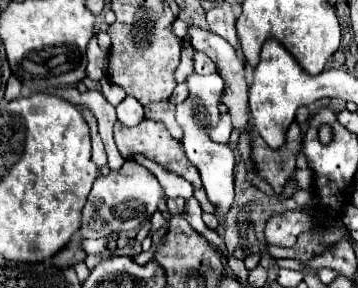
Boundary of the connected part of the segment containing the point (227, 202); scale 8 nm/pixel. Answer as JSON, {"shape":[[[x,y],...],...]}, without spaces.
{"shape":[[[193,74],[187,78],[187,86],[189,86],[189,98],[181,104],[177,104],[177,122],[185,132],[183,138],[183,148],[187,158],[191,160],[191,164],[199,170],[201,180],[203,180],[203,188],[211,200],[211,204],[215,206],[215,216],[219,220],[219,224],[225,224],[225,216],[233,204],[233,168],[235,168],[235,154],[227,144],[215,144],[209,138],[211,128],[217,124],[219,120],[219,108],[217,104],[221,102],[221,94],[223,94],[223,80],[219,78],[219,74]]]}

